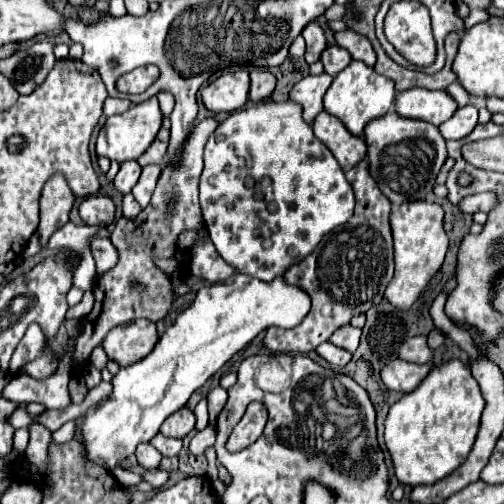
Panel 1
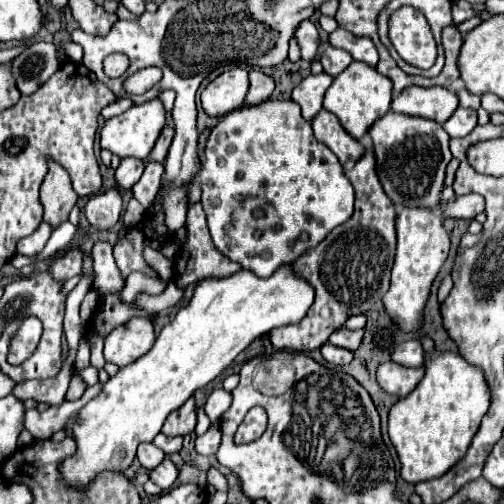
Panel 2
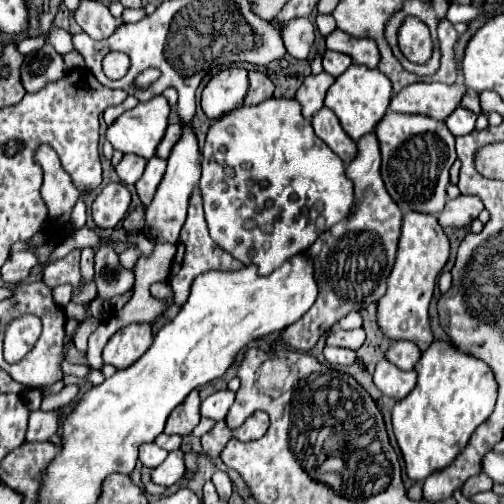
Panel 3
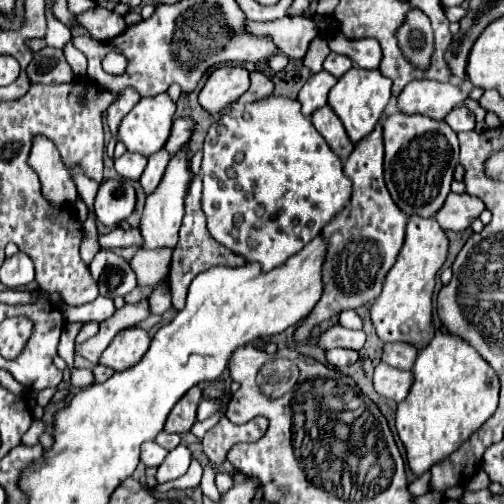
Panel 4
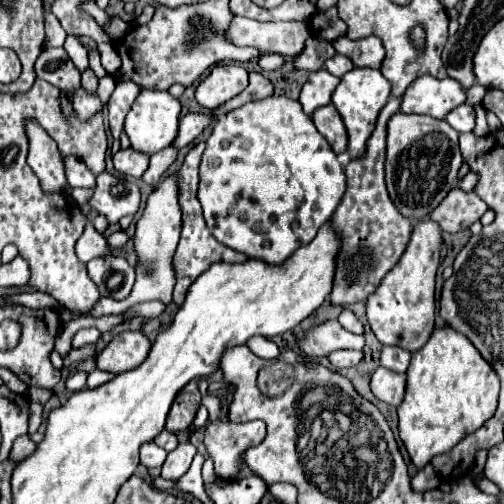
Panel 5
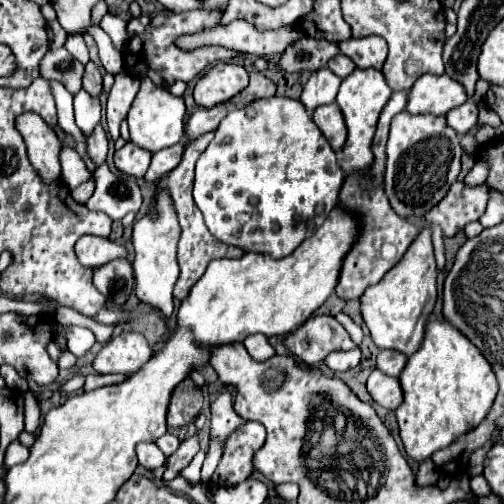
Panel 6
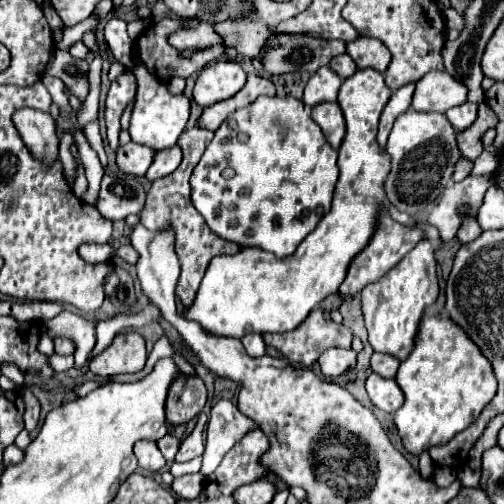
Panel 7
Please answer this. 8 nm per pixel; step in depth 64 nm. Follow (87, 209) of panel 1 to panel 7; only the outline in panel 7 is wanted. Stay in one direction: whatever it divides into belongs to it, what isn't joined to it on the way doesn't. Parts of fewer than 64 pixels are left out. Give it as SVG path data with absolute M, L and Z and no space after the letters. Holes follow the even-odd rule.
M122 174L118 178L104 176L98 212L108 220L124 220L128 214L140 214L146 204L144 186L132 174Z

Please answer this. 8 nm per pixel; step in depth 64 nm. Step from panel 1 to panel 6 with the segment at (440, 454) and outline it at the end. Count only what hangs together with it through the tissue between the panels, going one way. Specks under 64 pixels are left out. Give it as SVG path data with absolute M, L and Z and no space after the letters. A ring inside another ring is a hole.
M430 320L426 324L424 340L408 358L398 380L404 402L396 410L396 420L404 450L416 462L430 458L432 452L446 448L452 440L476 428L498 394L498 382L488 360L446 320Z

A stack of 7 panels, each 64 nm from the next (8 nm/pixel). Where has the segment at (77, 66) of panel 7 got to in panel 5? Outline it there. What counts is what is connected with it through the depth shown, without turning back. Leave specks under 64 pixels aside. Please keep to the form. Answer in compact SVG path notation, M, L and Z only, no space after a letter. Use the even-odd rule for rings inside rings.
M46 48L36 62L36 76L48 80L56 88L76 92L80 88L80 72L68 58L64 48Z

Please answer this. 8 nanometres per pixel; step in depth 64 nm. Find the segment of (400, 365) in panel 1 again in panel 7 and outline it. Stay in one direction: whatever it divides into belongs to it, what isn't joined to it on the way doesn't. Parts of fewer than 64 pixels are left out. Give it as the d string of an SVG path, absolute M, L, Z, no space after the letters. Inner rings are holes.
M370 374L366 380L366 390L372 404L384 412L396 412L404 404L404 394L396 380L384 380L382 376Z

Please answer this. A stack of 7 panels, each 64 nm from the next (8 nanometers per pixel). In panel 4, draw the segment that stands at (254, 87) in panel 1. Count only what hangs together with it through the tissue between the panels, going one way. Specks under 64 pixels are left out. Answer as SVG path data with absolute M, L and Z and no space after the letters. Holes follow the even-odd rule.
M250 72L250 88L248 88L248 102L258 102L262 98L268 98L274 90L274 84L270 78L266 78L262 72Z

